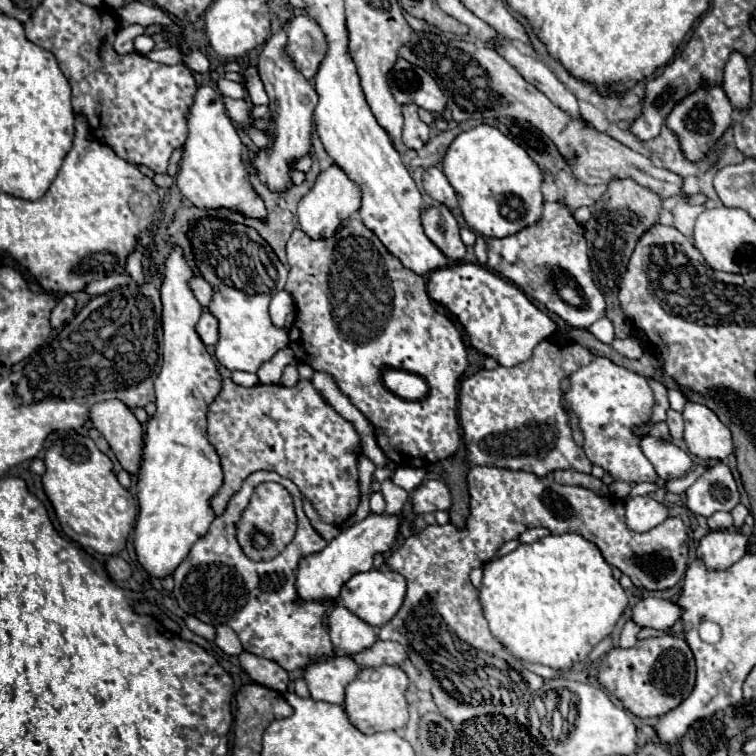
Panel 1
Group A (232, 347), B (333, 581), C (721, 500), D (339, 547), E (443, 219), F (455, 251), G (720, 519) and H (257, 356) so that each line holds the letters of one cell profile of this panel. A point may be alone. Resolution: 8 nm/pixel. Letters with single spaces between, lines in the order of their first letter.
A H
B D
C
E F
G

